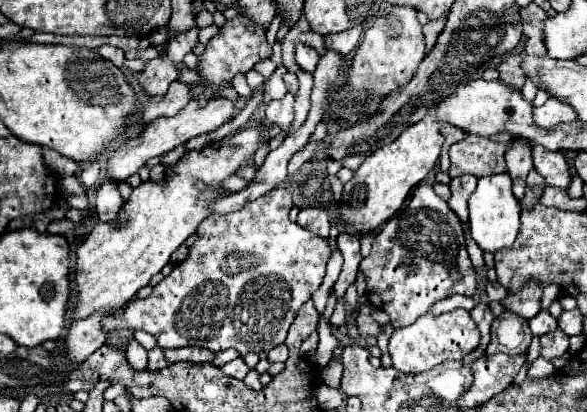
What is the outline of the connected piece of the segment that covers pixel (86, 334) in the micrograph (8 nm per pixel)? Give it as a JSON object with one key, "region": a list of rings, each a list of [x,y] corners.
{"region":[[[93,314],[83,320],[75,320],[65,338],[63,352],[71,364],[81,364],[107,340],[107,332],[101,330],[101,314]]]}

